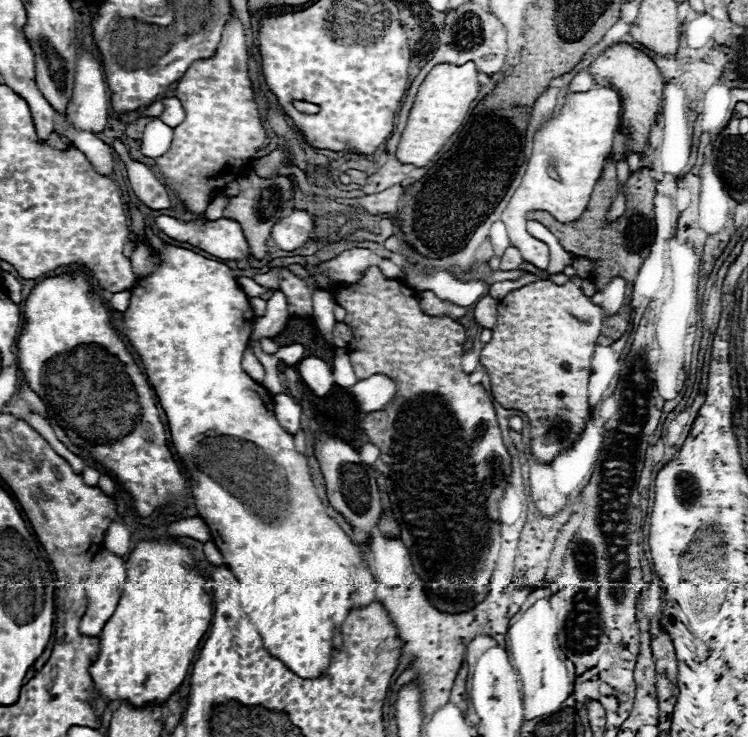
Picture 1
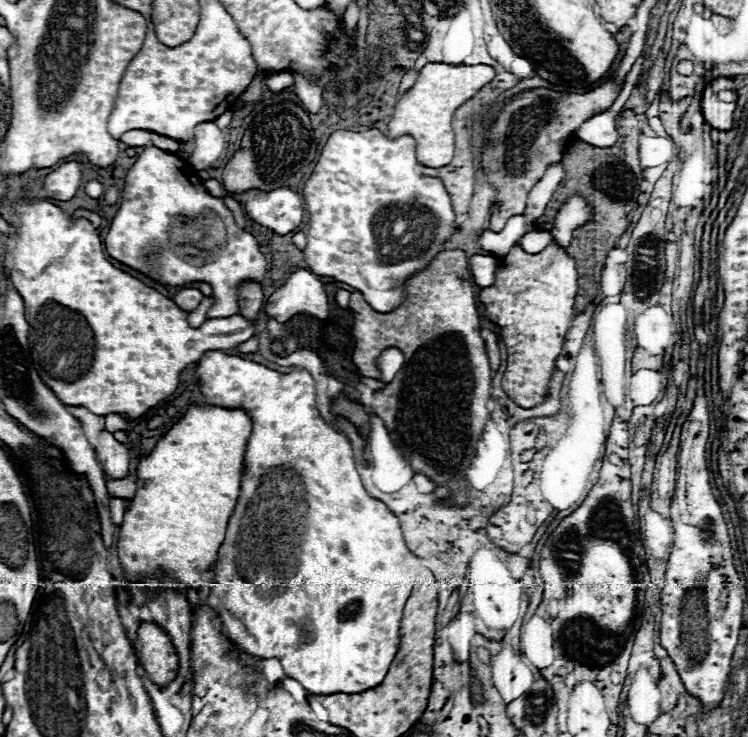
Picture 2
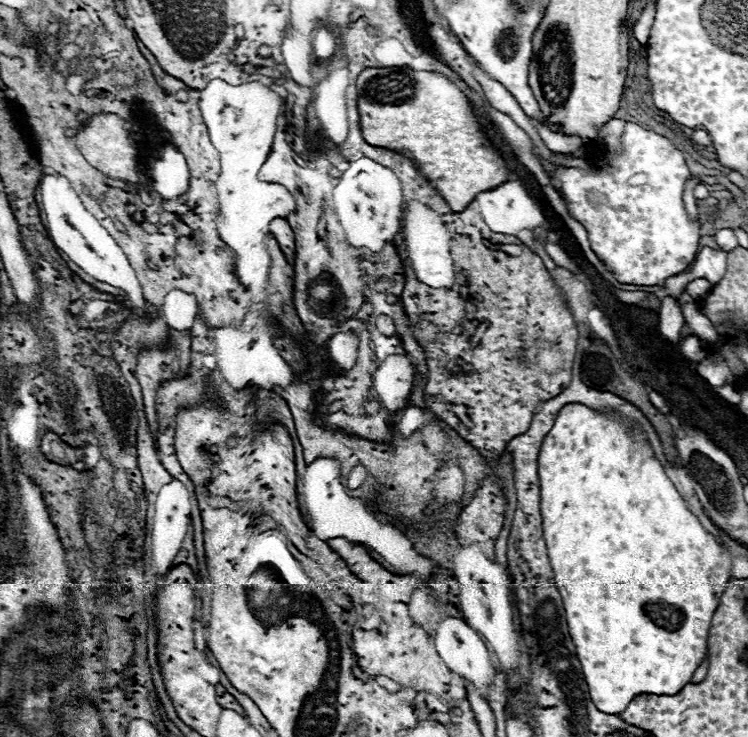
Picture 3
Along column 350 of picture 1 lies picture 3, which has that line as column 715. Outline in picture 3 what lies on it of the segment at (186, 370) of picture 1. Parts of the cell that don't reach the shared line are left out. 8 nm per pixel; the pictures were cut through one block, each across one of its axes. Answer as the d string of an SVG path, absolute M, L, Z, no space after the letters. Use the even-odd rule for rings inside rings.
M568 404L556 416L556 422L552 430L548 432L548 436L544 438L540 454L538 454L538 480L540 480L540 500L542 500L540 508L544 518L544 540L550 552L548 558L552 564L554 582L562 596L568 630L570 630L572 642L576 644L576 654L582 664L590 698L596 704L596 708L606 714L618 714L620 710L624 710L624 706L628 706L628 702L636 694L672 696L680 692L690 682L690 676L694 674L694 670L700 666L700 662L706 656L706 640L708 640L710 622L720 604L720 596L724 594L730 580L730 566L732 566L730 552L722 544L718 544L716 538L708 534L698 522L698 518L688 510L686 502L682 500L674 484L664 474L664 468L660 466L660 462L654 460L648 442L638 434L630 436L624 424L620 424L616 418L598 414L584 404Z

